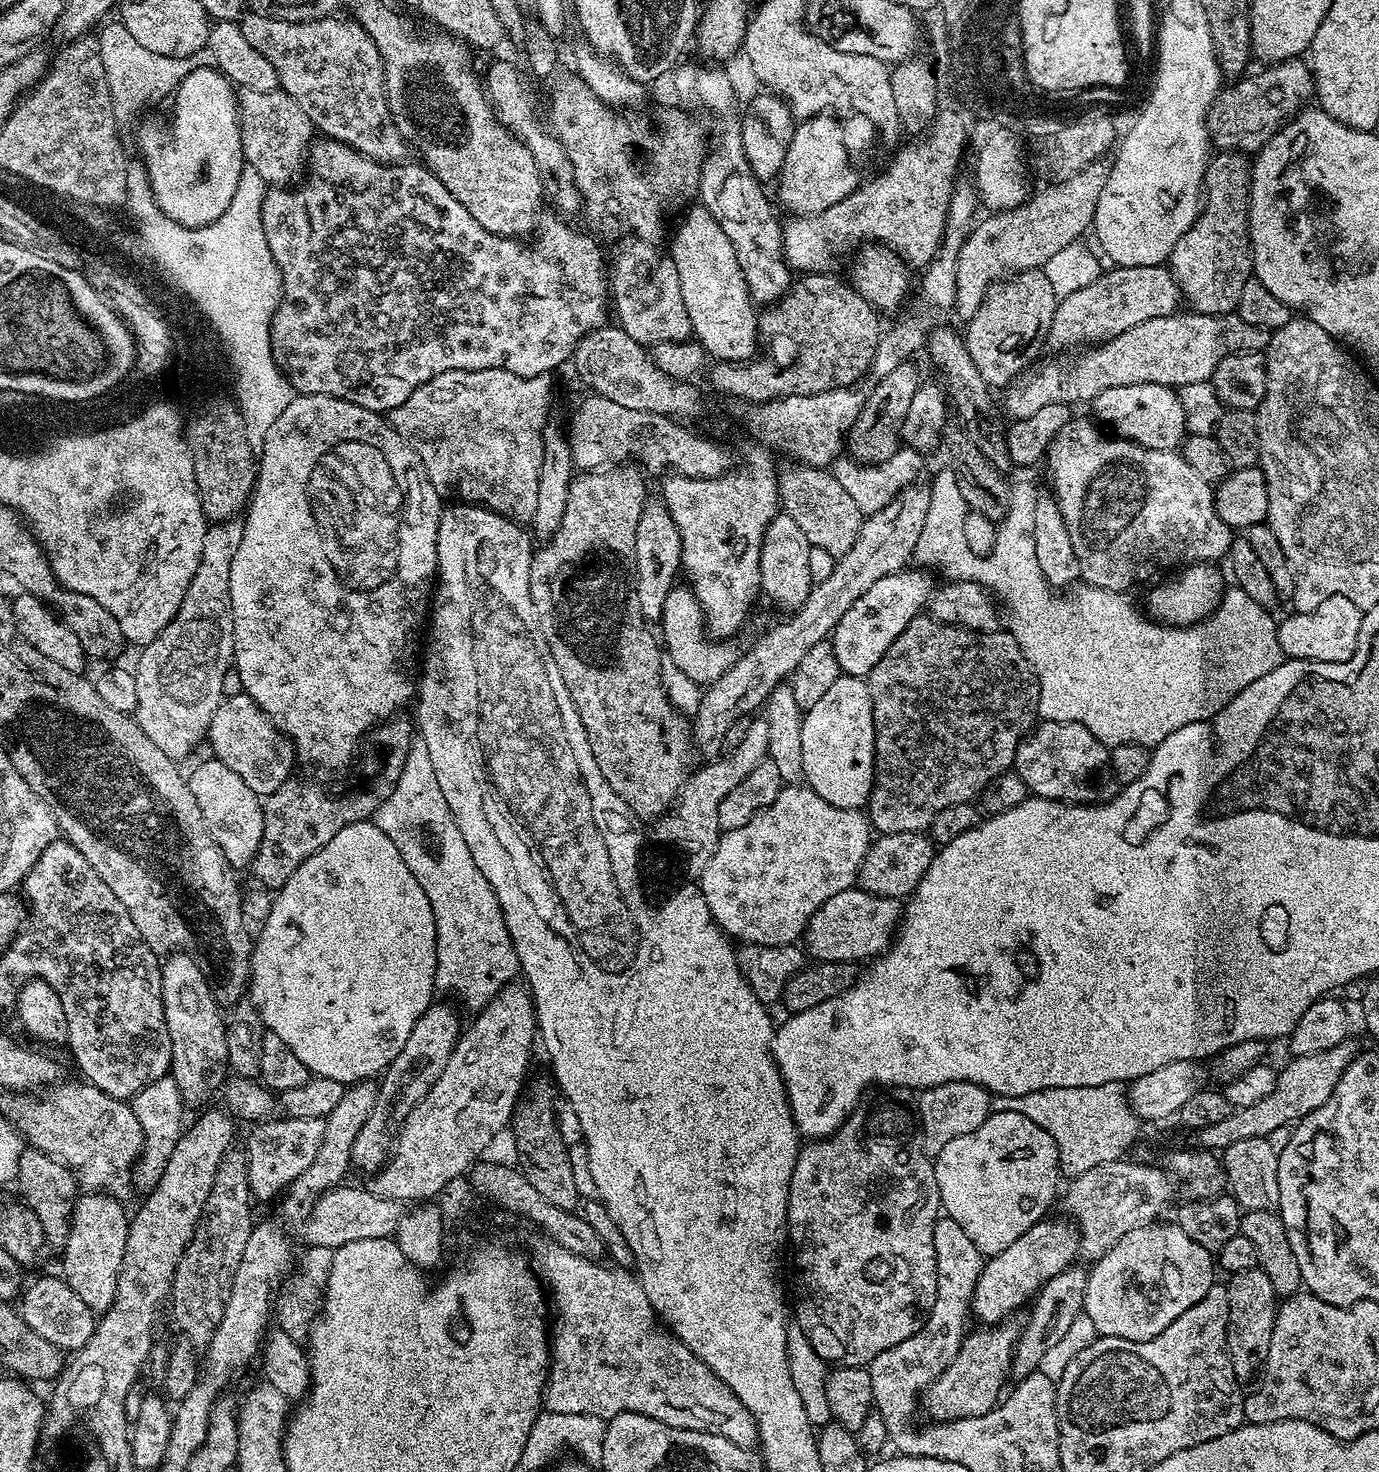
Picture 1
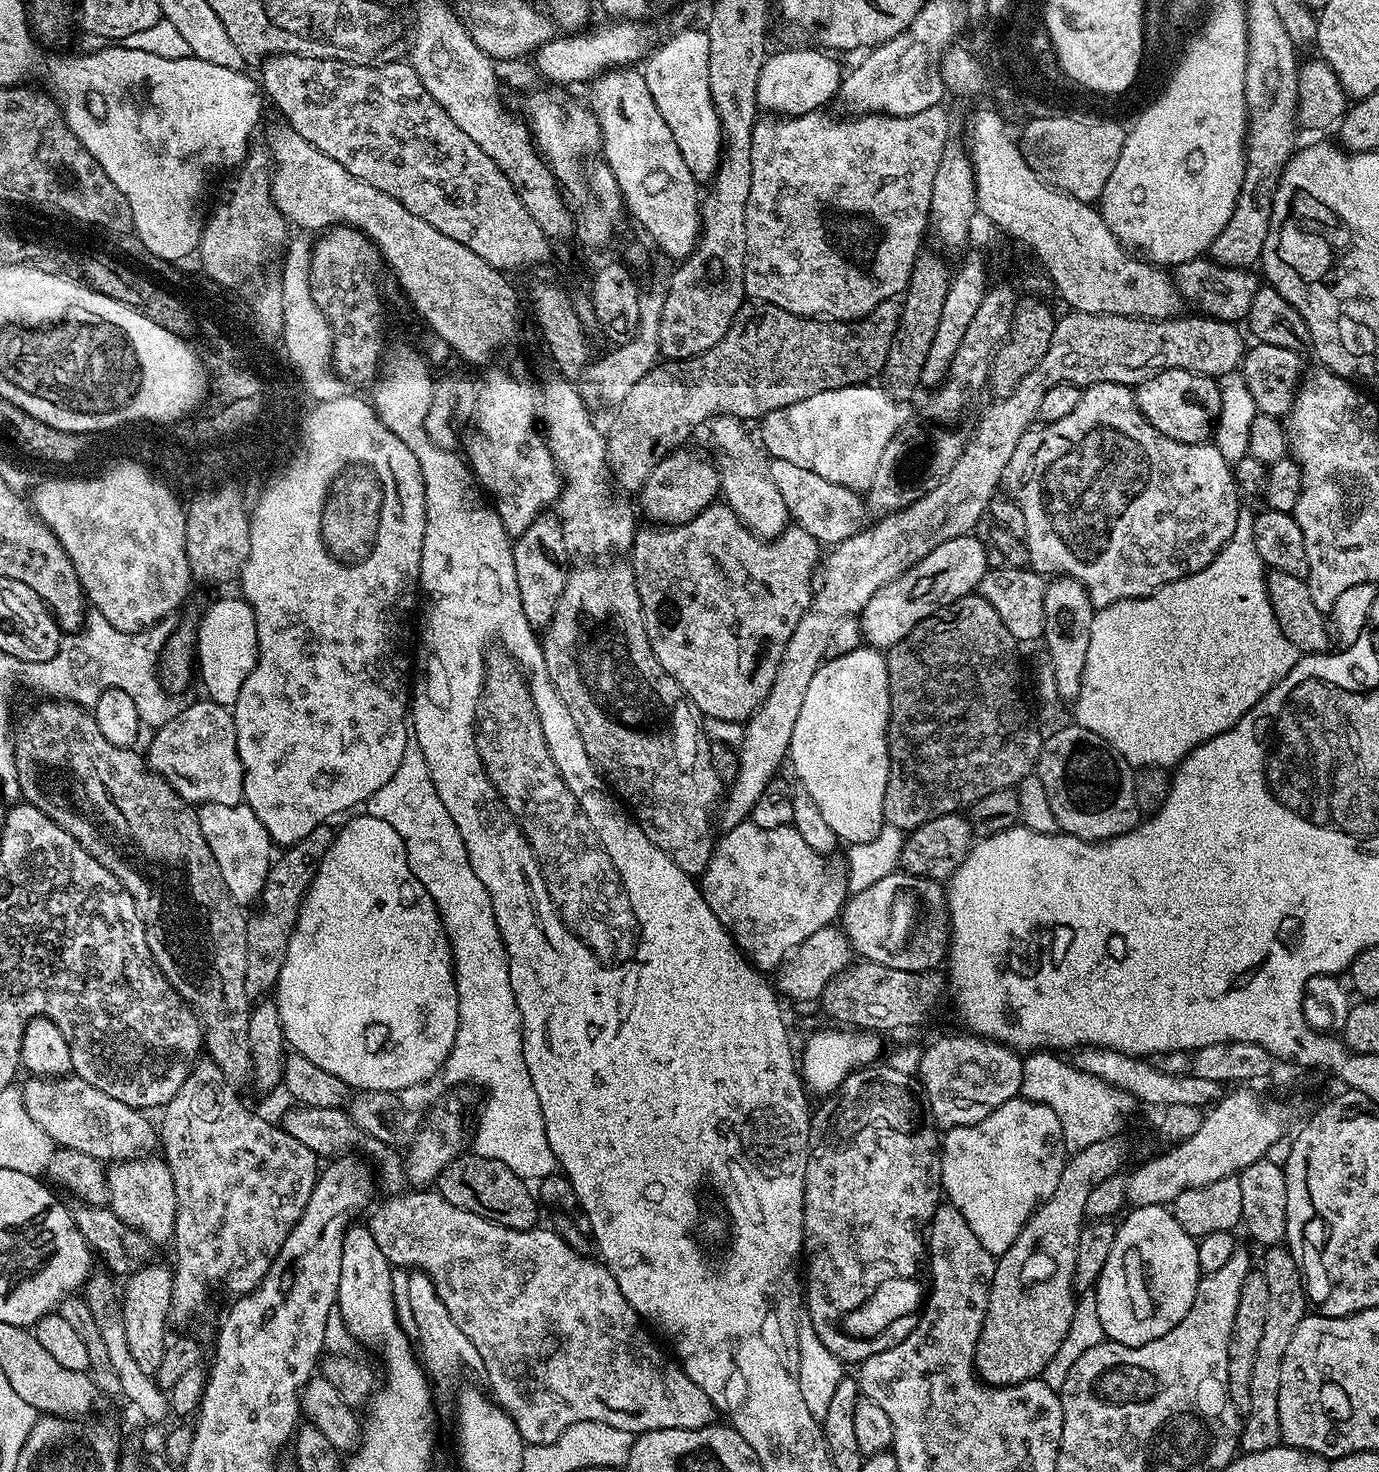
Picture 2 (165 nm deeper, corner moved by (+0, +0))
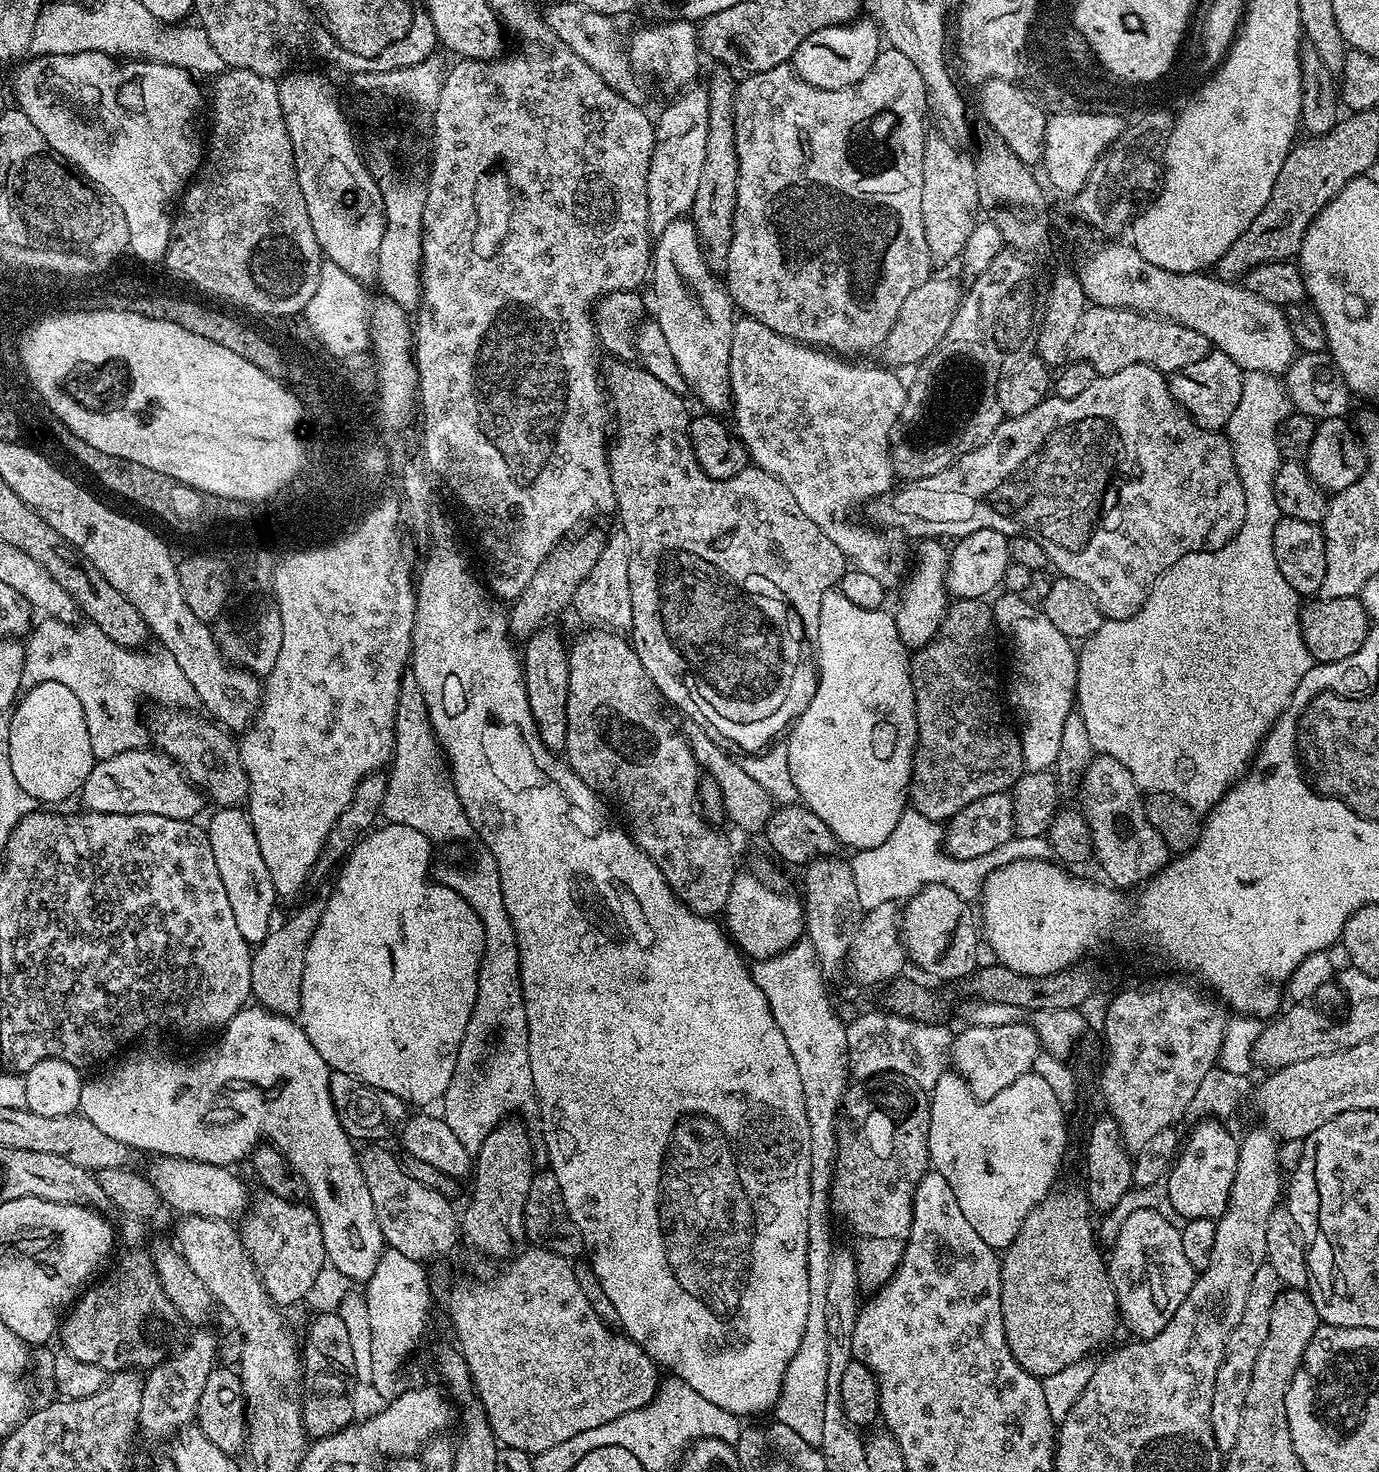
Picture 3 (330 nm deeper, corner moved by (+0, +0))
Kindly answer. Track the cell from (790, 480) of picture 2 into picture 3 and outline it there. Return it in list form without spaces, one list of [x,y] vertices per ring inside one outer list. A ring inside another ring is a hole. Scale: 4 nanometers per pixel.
[[[1145,364],[1126,366],[1126,370],[1118,370],[1109,376],[1097,376],[1094,382],[1090,382],[1090,387],[1075,398],[1049,395],[1048,399],[1034,406],[1030,414],[1001,420],[985,444],[980,444],[974,451],[960,456],[950,466],[946,466],[946,470],[938,470],[938,474],[930,478],[909,480],[899,486],[900,489],[897,487],[867,501],[866,509],[868,508],[873,525],[885,524],[886,527],[893,528],[888,529],[893,533],[905,532],[908,536],[916,536],[915,538],[959,538],[974,534],[974,530],[998,530],[1007,533],[1008,516],[1013,516],[1024,527],[1021,528],[1023,535],[1034,538],[1034,542],[1038,542],[1038,546],[1046,550],[1049,565],[1060,576],[1081,584],[1092,595],[1101,614],[1110,620],[1121,620],[1138,614],[1138,610],[1142,610],[1146,598],[1152,593],[1154,582],[1158,582],[1158,578],[1166,574],[1166,570],[1170,570],[1170,566],[1174,566],[1178,558],[1186,558],[1186,554],[1195,552],[1213,552],[1226,546],[1238,534],[1246,518],[1246,494],[1242,490],[1238,470],[1234,466],[1232,445],[1228,443],[1227,435],[1220,430],[1211,432],[1198,426],[1192,415],[1170,394],[1168,376],[1154,366]]]

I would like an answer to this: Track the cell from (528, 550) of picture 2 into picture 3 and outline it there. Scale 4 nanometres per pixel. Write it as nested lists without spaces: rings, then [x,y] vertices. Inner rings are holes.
[[[543,626],[527,637],[522,646],[522,667],[526,696],[530,702],[530,712],[538,726],[542,742],[553,750],[563,750],[568,742],[566,734],[566,698],[570,694],[569,649],[564,648],[560,632],[552,626]]]

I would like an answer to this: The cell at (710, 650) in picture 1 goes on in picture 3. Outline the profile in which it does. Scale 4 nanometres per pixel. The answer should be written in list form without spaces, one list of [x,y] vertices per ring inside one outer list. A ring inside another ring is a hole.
[[[613,359],[612,365],[605,367],[602,372],[602,379],[606,385],[606,395],[610,401],[610,412],[614,417],[614,435],[611,437],[608,446],[608,465],[610,466],[610,474],[612,485],[616,494],[615,511],[620,512],[620,524],[622,527],[622,535],[628,540],[630,546],[630,594],[632,602],[632,626],[630,629],[630,643],[632,649],[638,654],[638,658],[642,662],[642,666],[646,670],[646,674],[650,674],[650,678],[654,682],[654,686],[659,690],[661,697],[669,705],[673,704],[688,716],[690,720],[701,720],[708,725],[714,732],[715,730],[726,740],[736,744],[738,747],[746,750],[744,752],[758,752],[765,749],[781,731],[781,734],[795,721],[797,717],[804,712],[806,706],[809,705],[810,698],[813,697],[816,689],[816,681],[818,679],[818,665],[815,661],[815,639],[818,630],[818,618],[821,614],[821,602],[823,602],[824,593],[831,592],[840,583],[840,579],[846,571],[846,561],[842,550],[838,550],[838,546],[834,546],[834,542],[830,542],[830,538],[826,538],[826,534],[814,522],[810,522],[810,518],[806,518],[806,514],[802,514],[802,506],[798,506],[798,501],[794,499],[794,494],[790,494],[790,490],[786,490],[786,486],[778,478],[774,478],[774,474],[770,474],[766,470],[749,466],[743,468],[734,478],[726,478],[725,480],[715,480],[710,478],[702,470],[702,466],[696,461],[696,455],[692,449],[692,441],[688,438],[688,426],[690,423],[690,411],[688,412],[688,404],[684,401],[685,397],[681,393],[669,390],[662,382],[658,382],[658,378],[654,378],[654,374],[650,374],[639,363],[625,362],[623,360]]]

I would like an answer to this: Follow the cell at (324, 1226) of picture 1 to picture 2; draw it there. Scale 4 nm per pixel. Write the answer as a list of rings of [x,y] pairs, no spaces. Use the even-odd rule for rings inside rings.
[[[412,1190],[385,1200],[385,1204],[366,1220],[366,1227],[370,1230],[374,1242],[378,1242],[378,1250],[382,1250],[389,1264],[397,1269],[419,1270],[432,1279],[434,1290],[438,1290],[438,1298],[442,1298],[446,1310],[450,1310],[450,1318],[454,1318],[458,1330],[462,1330],[462,1334],[470,1338],[474,1350],[478,1350],[479,1367],[484,1368],[485,1374],[488,1375],[488,1384],[492,1387],[491,1399],[500,1405],[514,1422],[514,1426],[518,1426],[518,1434],[522,1434],[525,1445],[554,1442],[566,1429],[574,1426],[574,1422],[602,1422],[618,1430],[639,1434],[671,1428],[707,1428],[715,1421],[712,1419],[717,1419],[716,1407],[710,1402],[710,1398],[706,1398],[704,1391],[684,1373],[679,1363],[664,1364],[664,1356],[660,1353],[659,1346],[650,1337],[644,1336],[643,1330],[639,1328],[641,1325],[638,1323],[636,1312],[630,1306],[630,1302],[626,1302],[622,1290],[618,1290],[614,1274],[610,1274],[610,1270],[599,1259],[570,1250],[570,1246],[566,1246],[566,1242],[562,1242],[560,1235],[552,1231],[551,1227],[508,1229],[478,1214],[452,1206],[436,1190]]]

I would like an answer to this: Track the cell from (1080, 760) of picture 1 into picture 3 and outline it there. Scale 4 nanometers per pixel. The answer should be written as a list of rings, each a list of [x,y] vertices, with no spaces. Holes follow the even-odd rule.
[[[1093,755],[1080,783],[1079,796],[1078,808],[1090,826],[1095,863],[1100,863],[1101,870],[1108,875],[1109,885],[1120,890],[1135,889],[1164,869],[1170,859],[1170,849],[1166,842],[1162,842],[1162,834],[1150,826],[1150,818],[1146,818],[1144,809],[1144,796],[1134,778],[1130,778],[1130,770],[1114,758]]]

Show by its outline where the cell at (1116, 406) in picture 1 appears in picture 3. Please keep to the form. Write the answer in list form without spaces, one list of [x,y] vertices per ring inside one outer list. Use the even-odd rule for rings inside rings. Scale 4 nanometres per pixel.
[[[1212,350],[1206,358],[1190,362],[1190,366],[1171,373],[1168,376],[1168,389],[1176,401],[1192,415],[1198,426],[1215,432],[1227,429],[1230,414],[1234,414],[1234,409],[1238,407],[1238,402],[1242,399],[1244,374],[1234,358],[1219,350]]]

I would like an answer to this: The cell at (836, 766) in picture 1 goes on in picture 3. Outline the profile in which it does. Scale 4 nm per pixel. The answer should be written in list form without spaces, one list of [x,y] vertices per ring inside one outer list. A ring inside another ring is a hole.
[[[838,590],[824,593],[821,602],[821,614],[818,618],[818,630],[815,639],[815,661],[818,665],[818,679],[813,697],[804,712],[797,717],[791,725],[786,736],[786,743],[789,750],[790,778],[797,787],[797,794],[804,807],[808,808],[830,830],[841,845],[849,844],[852,850],[861,848],[873,848],[882,846],[886,837],[892,833],[894,826],[898,826],[898,818],[909,807],[908,783],[912,777],[912,756],[916,752],[916,699],[914,698],[914,682],[912,681],[912,661],[909,649],[904,647],[902,638],[898,638],[898,626],[895,615],[891,611],[875,608],[866,610],[862,606],[854,606],[846,594]]]

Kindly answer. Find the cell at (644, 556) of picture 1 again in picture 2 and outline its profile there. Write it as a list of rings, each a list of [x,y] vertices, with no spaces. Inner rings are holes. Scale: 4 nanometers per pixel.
[[[673,450],[660,459],[658,466],[650,470],[650,478],[640,487],[639,511],[644,511],[653,525],[679,526],[690,522],[721,495],[719,467],[700,452],[684,451]]]

